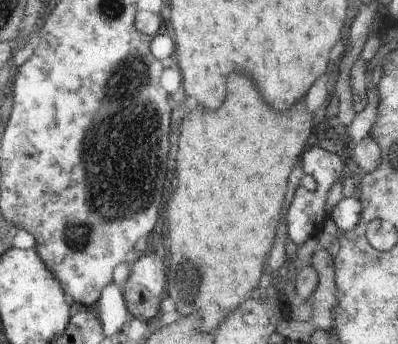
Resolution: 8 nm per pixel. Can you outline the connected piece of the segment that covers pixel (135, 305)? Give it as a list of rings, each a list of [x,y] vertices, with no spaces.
[[[155,254],[142,255],[138,261],[133,262],[132,270],[123,289],[125,303],[132,318],[142,318],[150,320],[150,315],[158,316],[159,304],[166,292],[166,262],[158,258]]]

